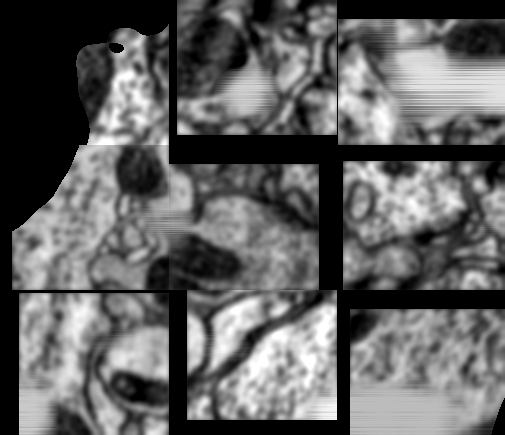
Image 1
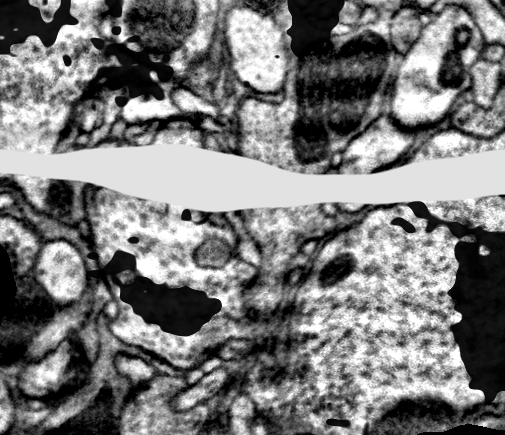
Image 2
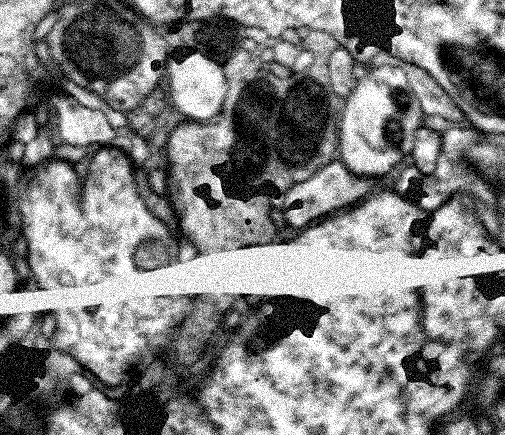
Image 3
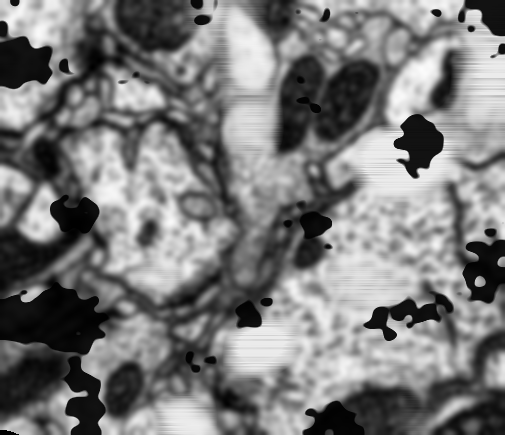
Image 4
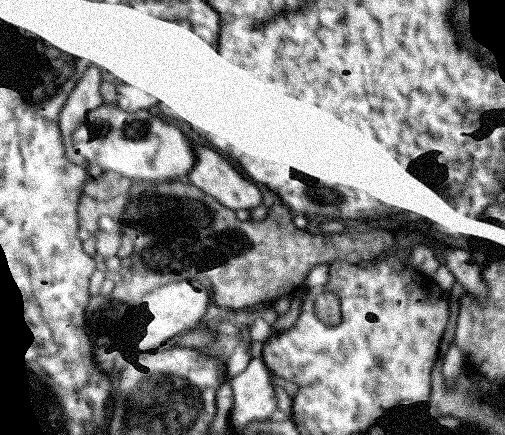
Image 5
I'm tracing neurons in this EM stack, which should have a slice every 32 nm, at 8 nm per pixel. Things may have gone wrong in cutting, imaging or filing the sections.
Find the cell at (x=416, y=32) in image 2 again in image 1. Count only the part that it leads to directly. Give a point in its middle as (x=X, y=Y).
(x=118, y=304)

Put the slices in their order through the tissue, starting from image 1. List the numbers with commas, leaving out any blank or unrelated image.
1, 4, 3, 5, 2

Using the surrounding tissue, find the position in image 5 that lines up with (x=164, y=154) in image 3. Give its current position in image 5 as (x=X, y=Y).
(x=255, y=308)

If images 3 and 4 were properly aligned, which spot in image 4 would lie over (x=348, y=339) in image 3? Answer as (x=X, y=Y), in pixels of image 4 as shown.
(x=387, y=249)

